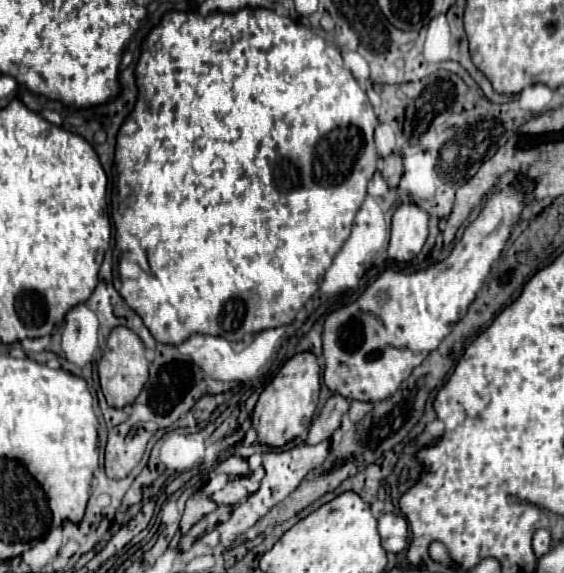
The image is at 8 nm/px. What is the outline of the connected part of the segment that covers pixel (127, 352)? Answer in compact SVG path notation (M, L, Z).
M118 326L110 332L106 340L104 354L98 362L98 376L100 376L100 386L106 396L106 402L114 408L124 408L126 404L132 404L136 396L140 394L142 386L148 380L148 360L144 356L146 348L140 342L140 338L126 326Z

